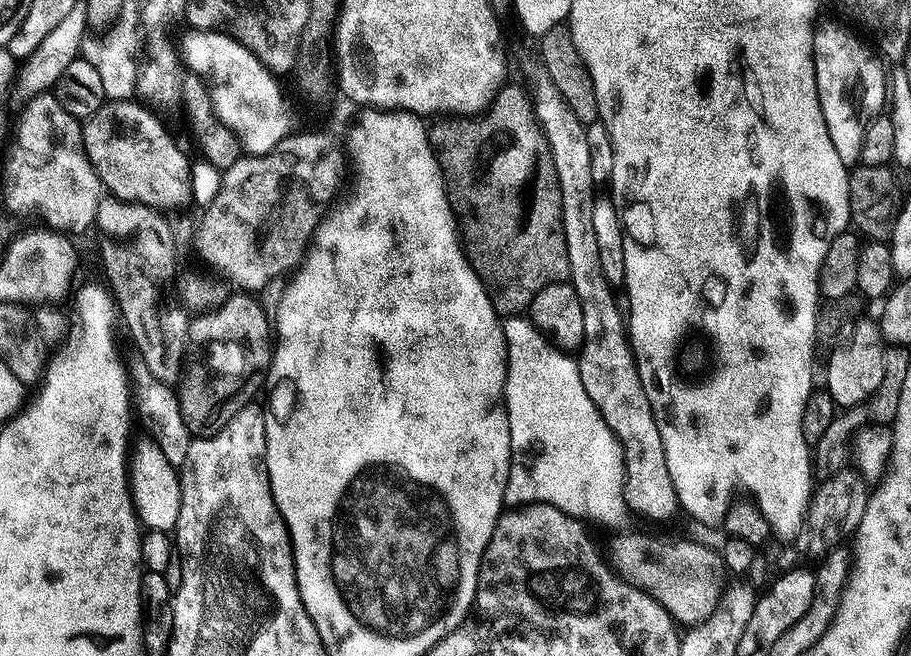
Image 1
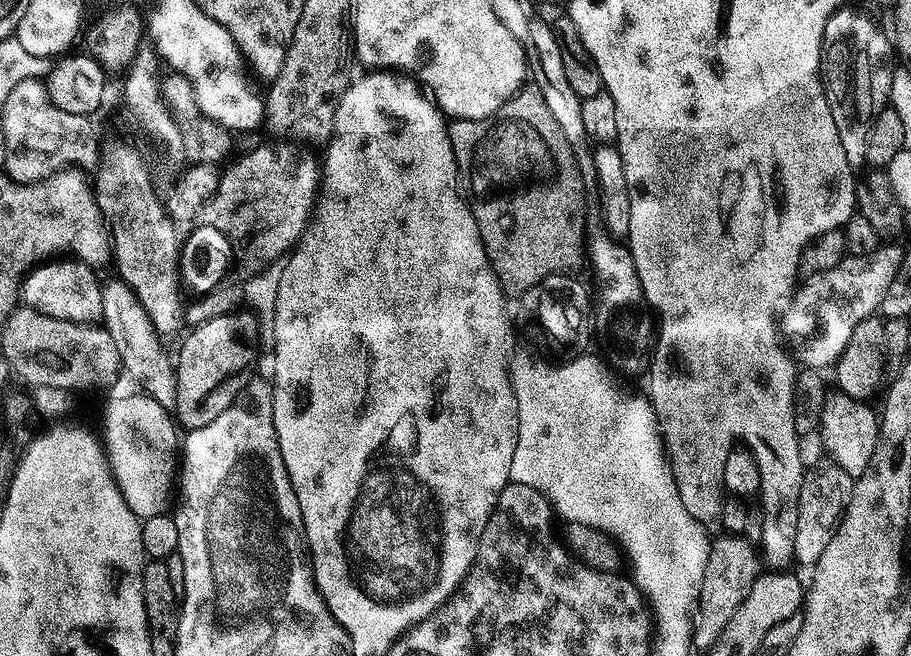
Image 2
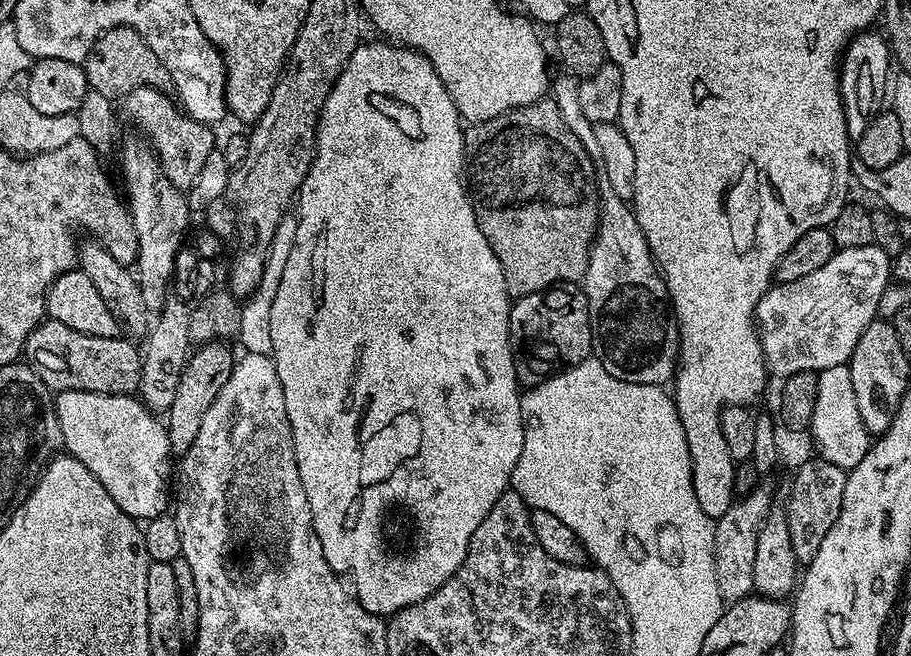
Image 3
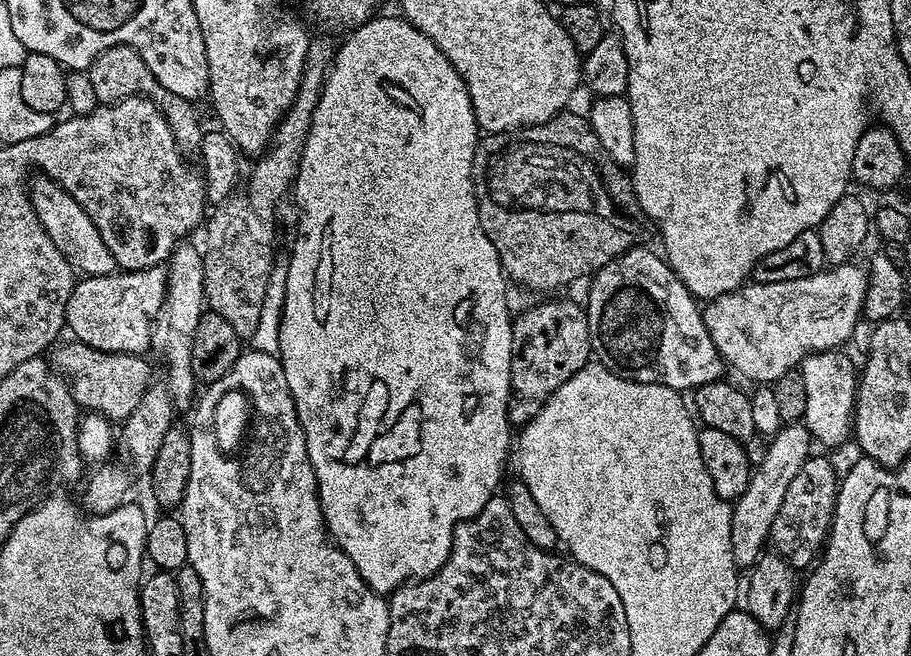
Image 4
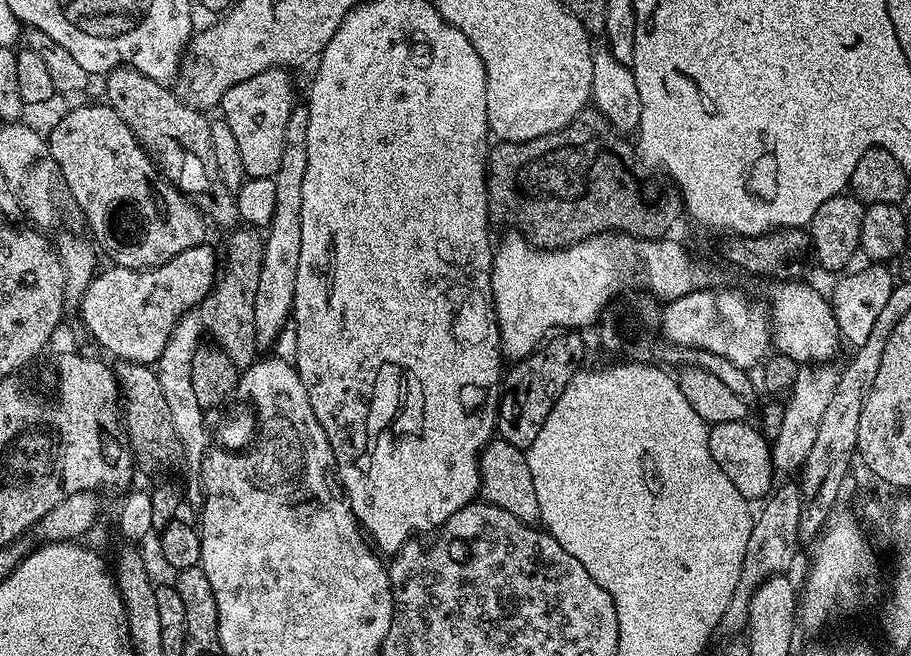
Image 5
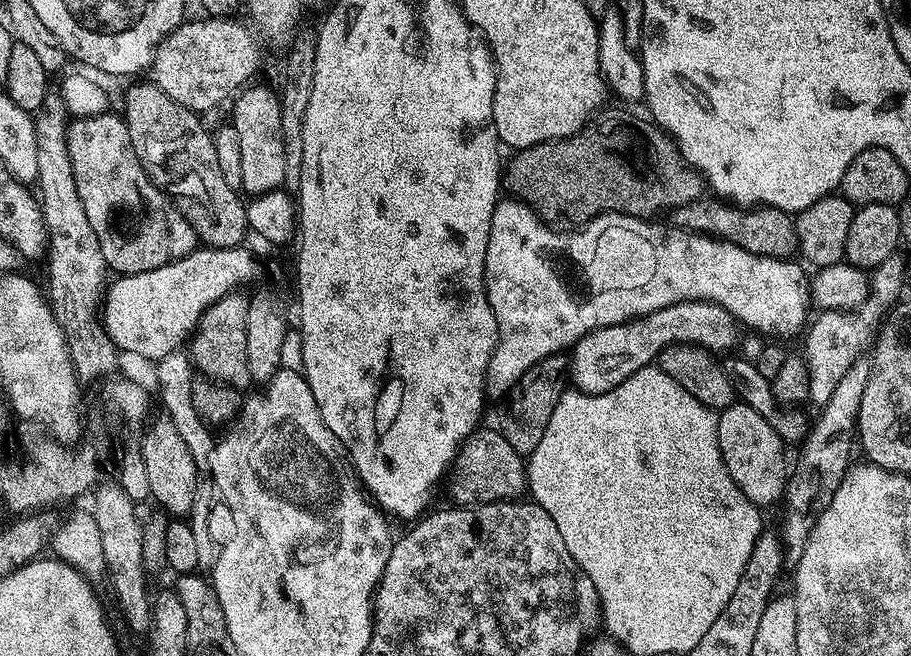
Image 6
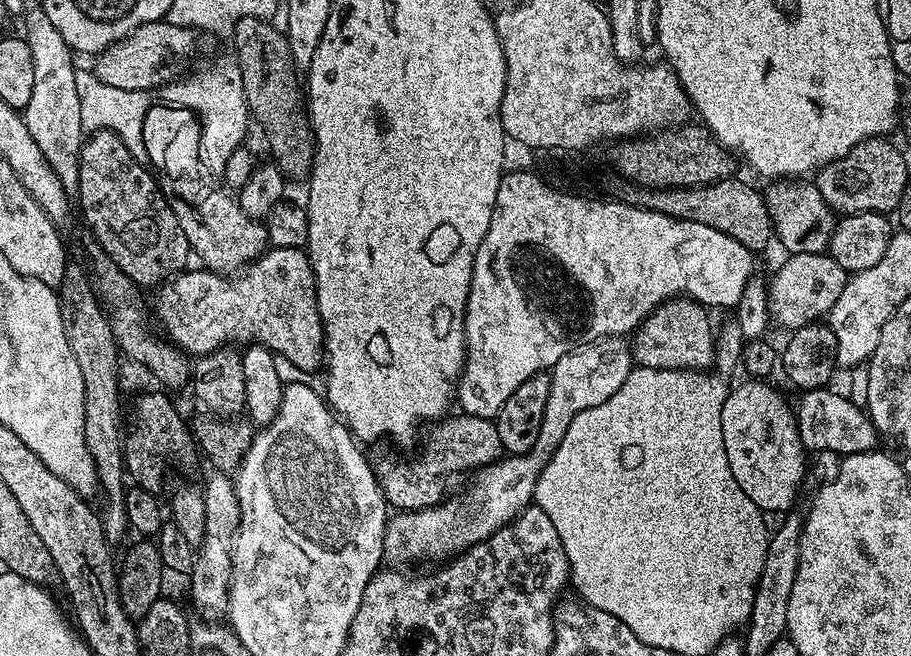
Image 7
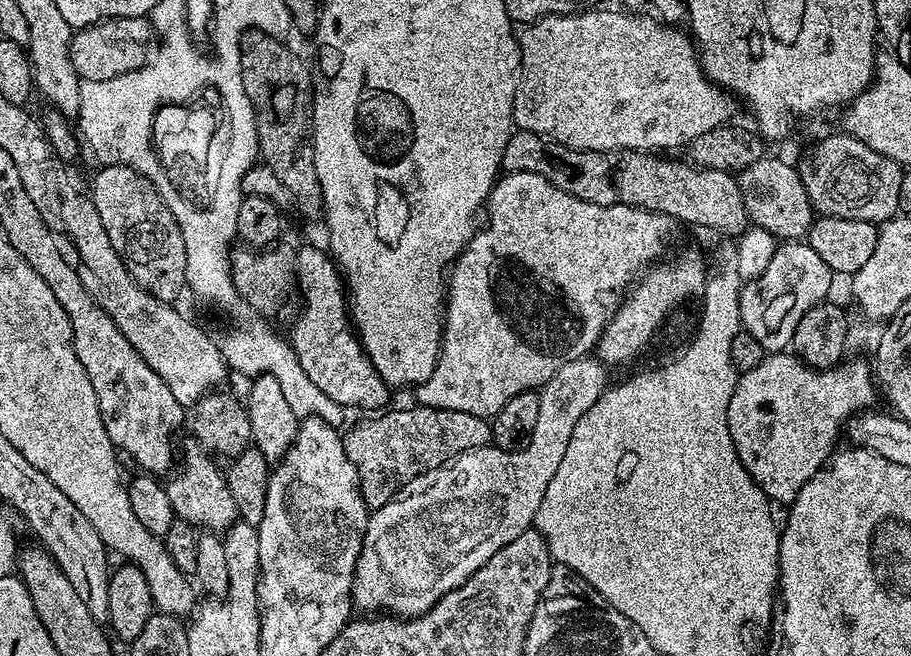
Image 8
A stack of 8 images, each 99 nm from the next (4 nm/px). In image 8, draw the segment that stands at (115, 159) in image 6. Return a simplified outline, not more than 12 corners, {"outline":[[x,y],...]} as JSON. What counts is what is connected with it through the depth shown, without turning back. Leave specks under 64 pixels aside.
{"outline":[[127,164],[90,184],[138,286],[176,302],[186,246],[172,209]]}

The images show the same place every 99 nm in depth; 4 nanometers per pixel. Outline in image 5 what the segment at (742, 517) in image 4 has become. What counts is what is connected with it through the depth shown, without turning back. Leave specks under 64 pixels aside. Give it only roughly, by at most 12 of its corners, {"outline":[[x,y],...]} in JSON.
{"outline":[[831,363],[801,366],[770,444],[777,473],[806,462],[834,395]]}

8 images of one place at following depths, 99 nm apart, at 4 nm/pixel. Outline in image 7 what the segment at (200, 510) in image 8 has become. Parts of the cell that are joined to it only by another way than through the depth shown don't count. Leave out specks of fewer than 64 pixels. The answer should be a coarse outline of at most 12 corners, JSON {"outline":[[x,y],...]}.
{"outline":[[163,391],[142,395],[122,442],[125,471],[159,493],[164,462],[198,456]]}

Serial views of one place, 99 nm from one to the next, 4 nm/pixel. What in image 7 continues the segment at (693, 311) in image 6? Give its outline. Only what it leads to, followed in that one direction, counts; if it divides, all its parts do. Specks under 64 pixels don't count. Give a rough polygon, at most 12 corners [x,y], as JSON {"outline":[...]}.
{"outline":[[618,336],[550,370],[538,442],[479,469],[441,504],[393,515],[392,560],[440,560],[482,544],[533,503],[570,422],[634,367]]}

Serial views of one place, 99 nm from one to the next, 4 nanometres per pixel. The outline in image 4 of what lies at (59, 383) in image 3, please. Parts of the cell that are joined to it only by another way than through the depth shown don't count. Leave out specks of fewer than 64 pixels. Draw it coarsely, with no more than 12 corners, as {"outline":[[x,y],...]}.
{"outline":[[61,343],[77,405],[125,421],[154,380],[145,357]]}

